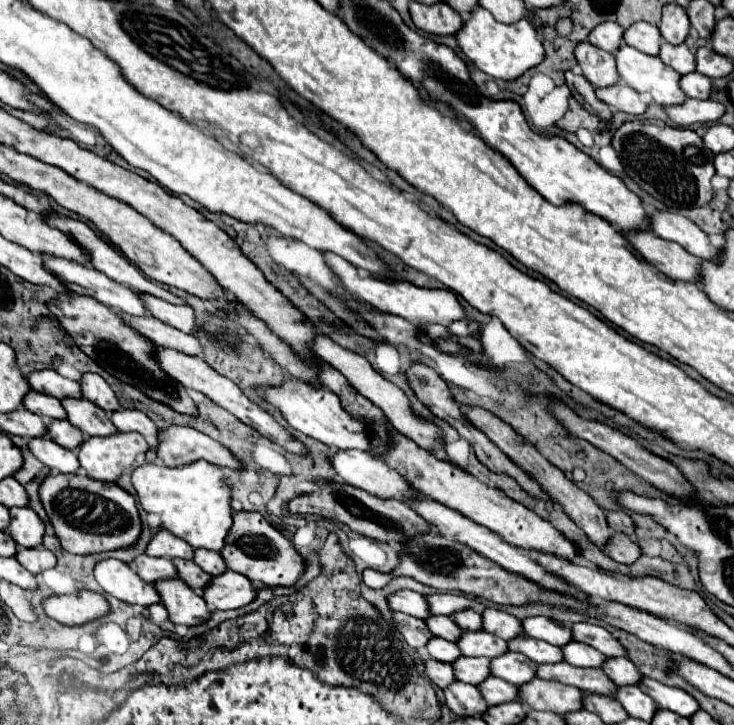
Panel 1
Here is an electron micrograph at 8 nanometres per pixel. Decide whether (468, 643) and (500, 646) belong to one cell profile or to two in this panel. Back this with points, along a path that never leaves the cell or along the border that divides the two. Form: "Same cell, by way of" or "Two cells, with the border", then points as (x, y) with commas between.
Same cell, by way of (499, 648)

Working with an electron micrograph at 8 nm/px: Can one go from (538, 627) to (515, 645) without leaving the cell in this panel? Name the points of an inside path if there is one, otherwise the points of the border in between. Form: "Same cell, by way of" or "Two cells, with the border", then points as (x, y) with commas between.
Two cells, with the border (525, 635), (530, 636), (531, 638), (536, 638), (537, 640), (544, 640), (545, 642), (552, 644), (553, 646), (558, 646), (559, 648), (562, 648)

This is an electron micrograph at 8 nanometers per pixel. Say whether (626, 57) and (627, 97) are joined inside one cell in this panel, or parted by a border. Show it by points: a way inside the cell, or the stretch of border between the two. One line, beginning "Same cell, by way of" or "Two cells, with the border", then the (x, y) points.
Two cells, with the border (621, 82), (625, 83), (627, 86), (630, 86), (631, 88), (633, 88), (633, 90), (636, 90), (640, 95), (645, 96), (650, 100)

